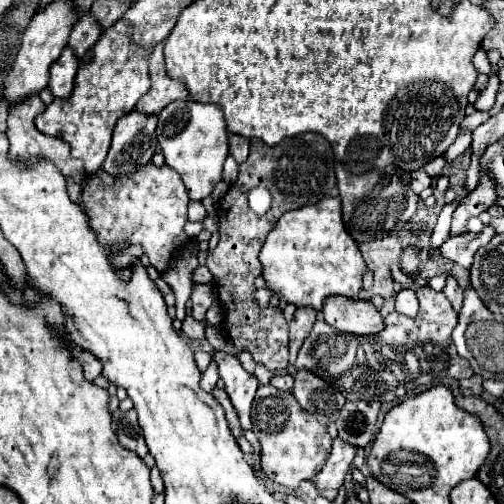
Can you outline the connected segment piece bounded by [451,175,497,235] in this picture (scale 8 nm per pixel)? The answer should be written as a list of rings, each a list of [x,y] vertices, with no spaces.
[[[489,175],[481,177],[479,185],[475,191],[471,191],[455,209],[453,213],[453,223],[451,223],[451,235],[461,235],[465,233],[465,223],[469,217],[479,215],[481,211],[487,211],[493,203],[497,201],[497,187],[491,181]]]

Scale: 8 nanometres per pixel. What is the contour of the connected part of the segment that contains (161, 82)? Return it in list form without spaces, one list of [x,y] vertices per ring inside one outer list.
[[[163,43],[155,45],[151,57],[149,57],[149,75],[151,75],[151,89],[137,101],[137,111],[141,113],[153,113],[157,115],[159,109],[165,109],[165,105],[187,99],[189,89],[183,81],[175,81],[167,75],[165,61],[163,61]]]

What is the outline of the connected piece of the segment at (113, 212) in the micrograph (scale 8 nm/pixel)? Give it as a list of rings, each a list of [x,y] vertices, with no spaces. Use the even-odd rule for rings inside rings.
[[[147,163],[129,177],[113,177],[101,169],[91,177],[85,177],[81,201],[89,211],[91,225],[101,243],[113,249],[127,241],[131,245],[141,243],[145,255],[149,255],[151,265],[159,273],[167,269],[173,251],[181,251],[193,243],[193,237],[183,231],[183,225],[187,223],[189,195],[181,177],[177,177],[169,165],[157,167],[155,163]]]

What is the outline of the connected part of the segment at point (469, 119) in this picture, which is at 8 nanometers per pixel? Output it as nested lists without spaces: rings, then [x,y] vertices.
[[[475,111],[473,115],[467,115],[465,117],[465,121],[461,123],[461,129],[469,129],[469,131],[473,131],[473,129],[477,129],[483,121],[487,121],[491,115],[487,113],[487,111]]]

